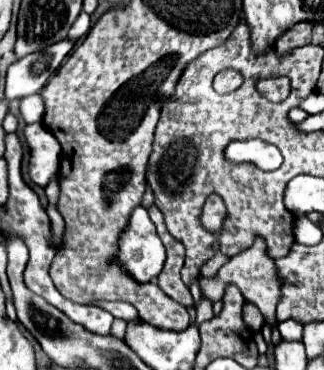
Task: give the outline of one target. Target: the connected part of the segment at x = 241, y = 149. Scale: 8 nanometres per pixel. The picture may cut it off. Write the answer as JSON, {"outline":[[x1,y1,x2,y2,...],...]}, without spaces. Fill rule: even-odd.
{"outline":[[247,138,241,142,231,142,227,146,227,158,231,162,249,162,259,170,277,170,279,168,279,150,273,144,267,144,257,138]]}

